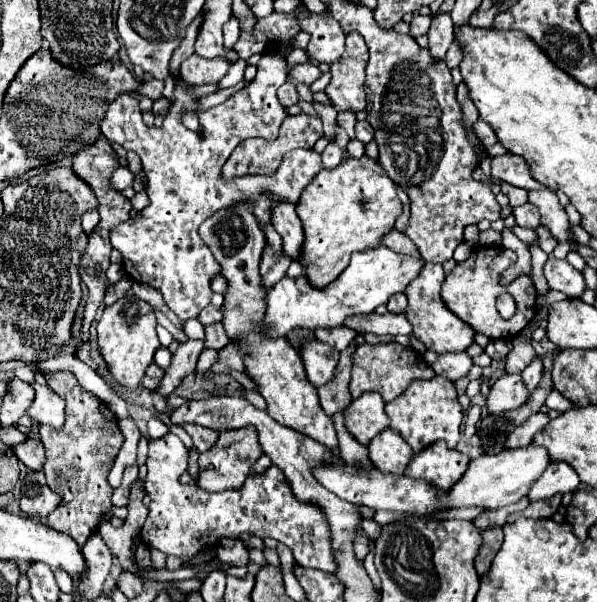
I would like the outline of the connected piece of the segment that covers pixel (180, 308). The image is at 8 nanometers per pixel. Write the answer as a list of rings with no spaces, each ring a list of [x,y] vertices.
[[[269,52],[263,54],[263,58],[257,64],[257,76],[251,80],[251,84],[247,84],[243,90],[235,92],[233,96],[229,96],[223,104],[209,108],[207,112],[199,114],[199,130],[187,130],[181,122],[181,112],[183,108],[191,110],[197,108],[199,98],[189,96],[187,94],[187,84],[185,82],[175,82],[175,104],[171,106],[171,112],[167,114],[165,122],[161,128],[147,128],[143,124],[141,118],[141,108],[139,102],[131,96],[131,94],[121,94],[121,98],[117,98],[117,102],[113,102],[113,106],[109,106],[107,110],[107,118],[101,122],[101,134],[107,140],[113,140],[115,144],[123,146],[125,150],[133,150],[139,158],[141,158],[141,166],[145,172],[145,192],[149,196],[149,206],[143,208],[141,212],[137,212],[135,218],[119,224],[117,228],[113,228],[109,232],[109,242],[115,250],[121,252],[123,256],[123,268],[127,272],[127,276],[135,282],[145,282],[149,286],[153,286],[155,290],[159,290],[163,294],[165,304],[179,316],[181,324],[189,318],[197,318],[199,312],[211,302],[211,278],[215,274],[219,274],[219,266],[211,254],[211,250],[203,244],[203,240],[199,238],[199,224],[209,218],[211,214],[215,214],[219,208],[225,208],[233,202],[245,202],[251,200],[253,202],[253,212],[259,220],[261,226],[271,224],[271,208],[281,202],[299,202],[299,196],[303,192],[303,188],[319,174],[321,170],[321,154],[317,154],[315,150],[293,150],[287,152],[285,158],[281,160],[279,168],[273,174],[247,174],[243,178],[233,178],[233,182],[225,180],[221,174],[221,168],[225,164],[225,160],[231,156],[231,152],[247,138],[265,138],[265,140],[275,140],[281,122],[287,118],[285,108],[281,106],[279,98],[277,98],[277,88],[285,82],[287,78],[287,70],[285,70],[285,58],[279,52]]]

